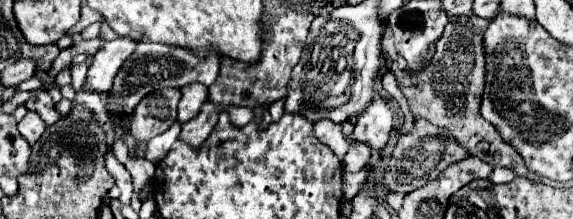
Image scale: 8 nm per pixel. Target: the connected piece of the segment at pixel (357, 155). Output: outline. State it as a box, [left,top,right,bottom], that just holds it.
[343,142,371,172]

